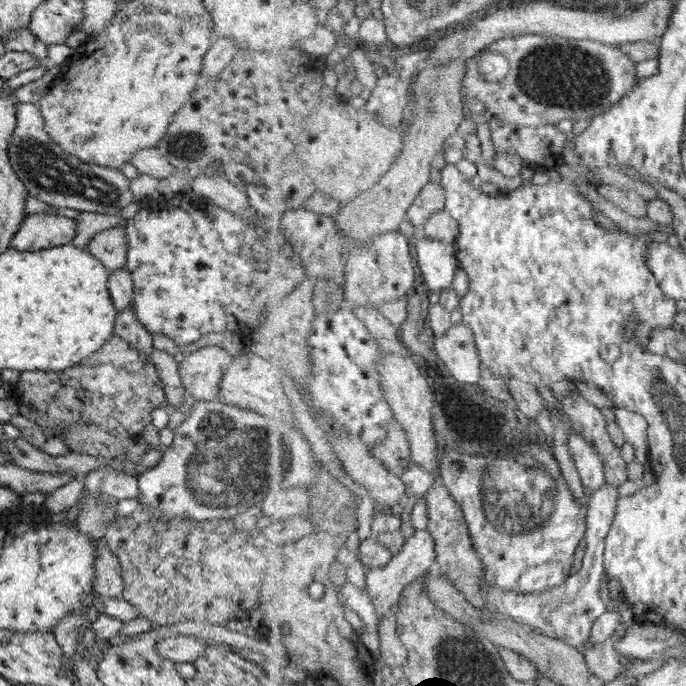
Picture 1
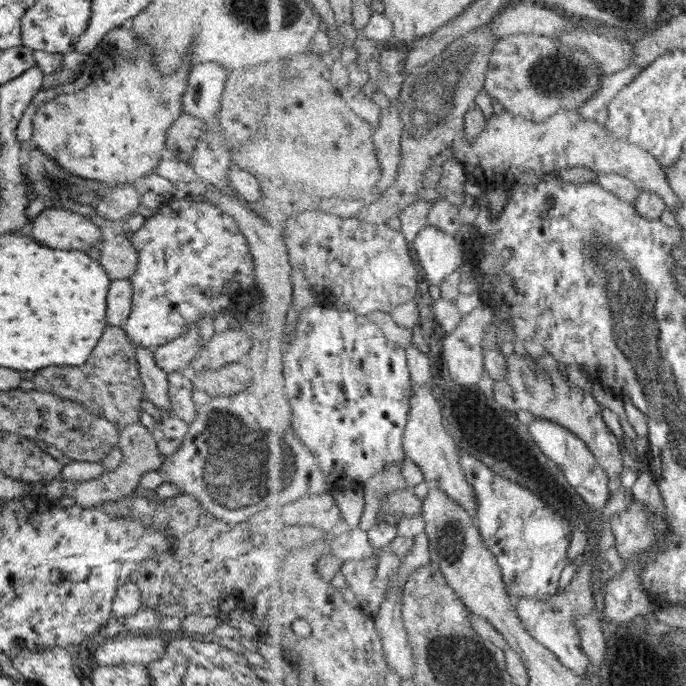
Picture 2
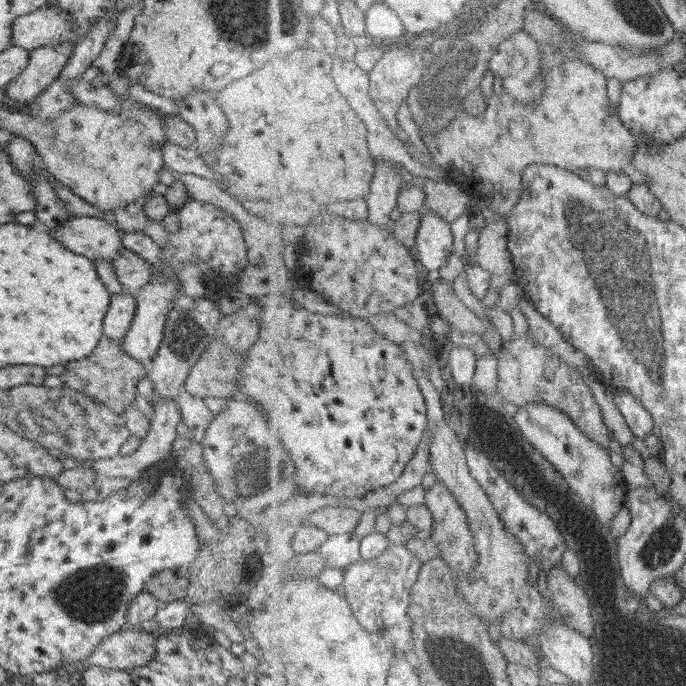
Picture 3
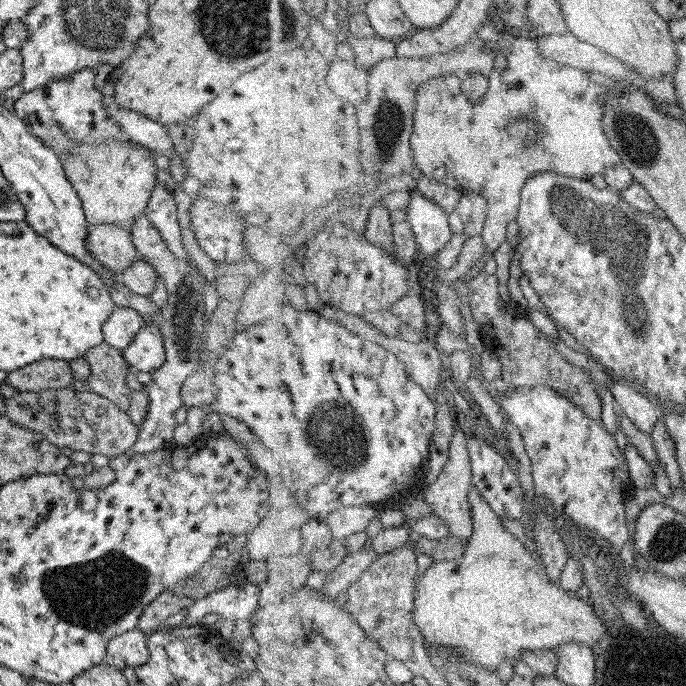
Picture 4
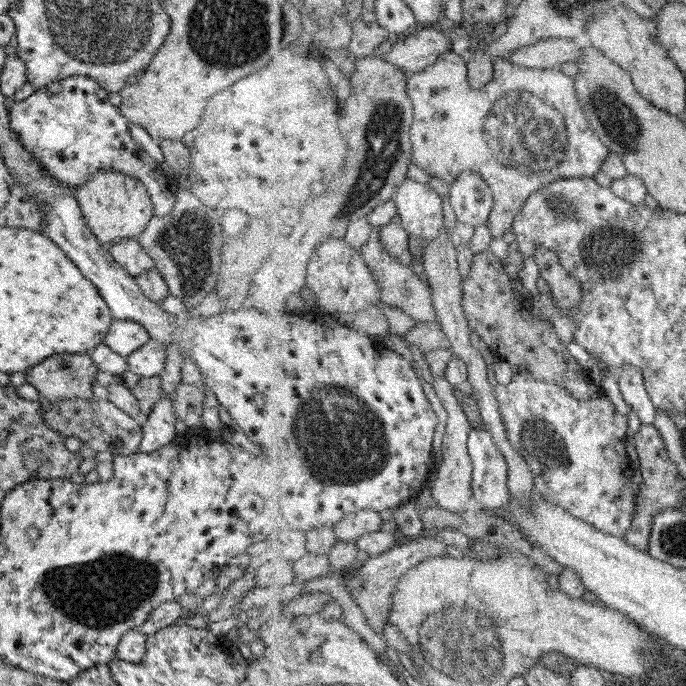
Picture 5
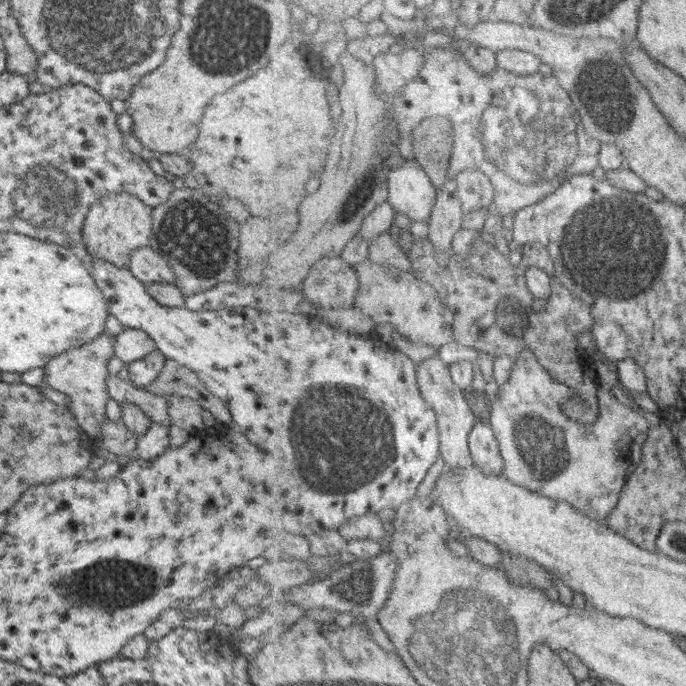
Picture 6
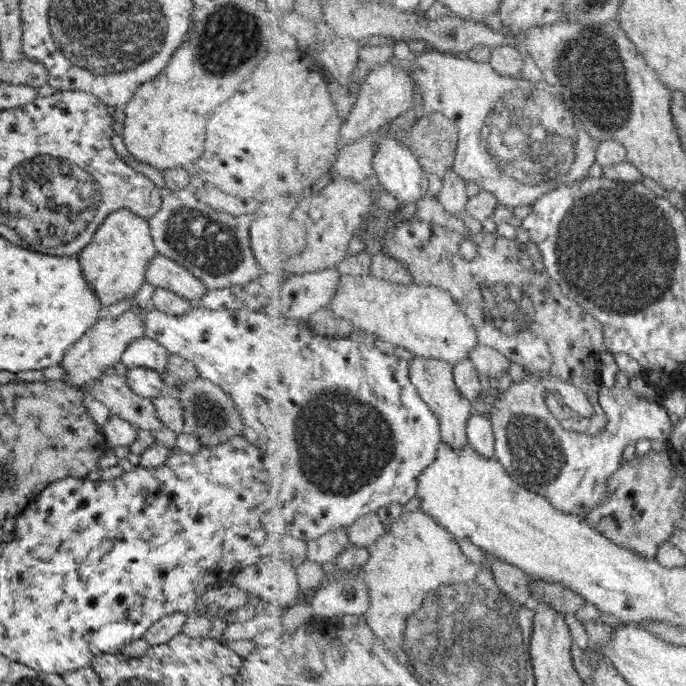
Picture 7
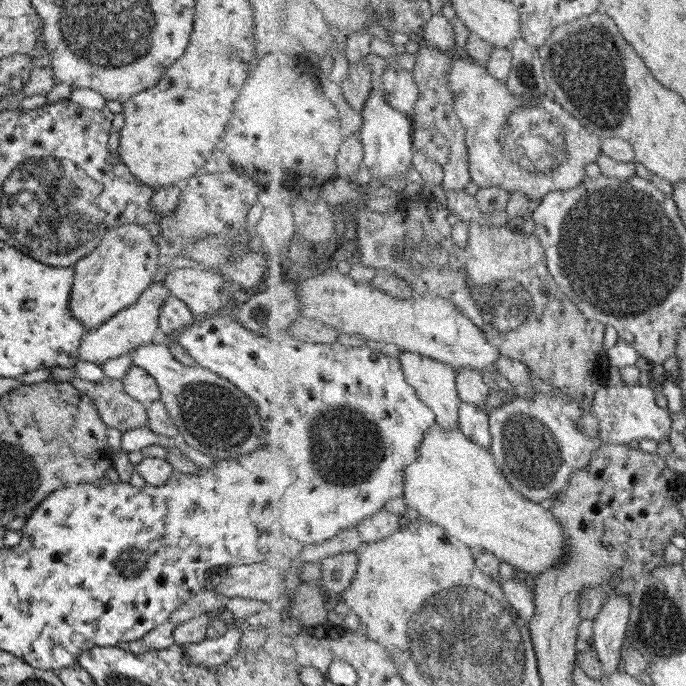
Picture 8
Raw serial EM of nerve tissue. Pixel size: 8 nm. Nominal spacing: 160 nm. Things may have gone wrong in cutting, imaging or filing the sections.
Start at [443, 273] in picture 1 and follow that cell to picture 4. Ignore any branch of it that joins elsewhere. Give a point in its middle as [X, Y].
[429, 220]

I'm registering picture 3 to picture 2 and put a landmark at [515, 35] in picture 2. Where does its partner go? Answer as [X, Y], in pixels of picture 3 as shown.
[515, 35]

